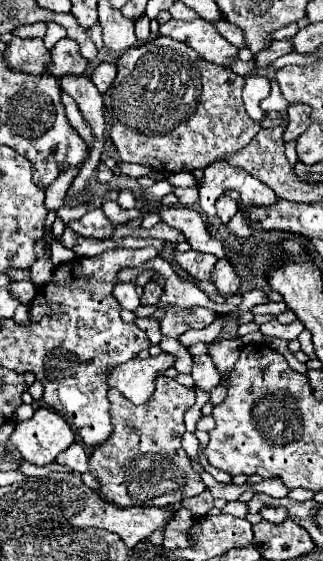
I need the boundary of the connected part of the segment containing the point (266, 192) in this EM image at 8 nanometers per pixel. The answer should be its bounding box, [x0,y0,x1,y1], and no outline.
[199,160,276,218]

